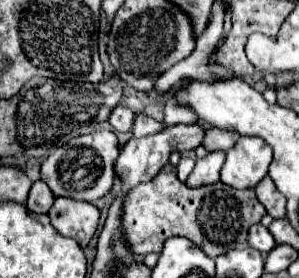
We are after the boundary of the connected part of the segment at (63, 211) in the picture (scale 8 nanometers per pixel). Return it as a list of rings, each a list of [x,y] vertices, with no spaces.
[[[56,198],[48,216],[52,220],[52,226],[62,236],[74,238],[82,248],[86,248],[92,240],[100,220],[100,212],[94,204],[72,198]]]

